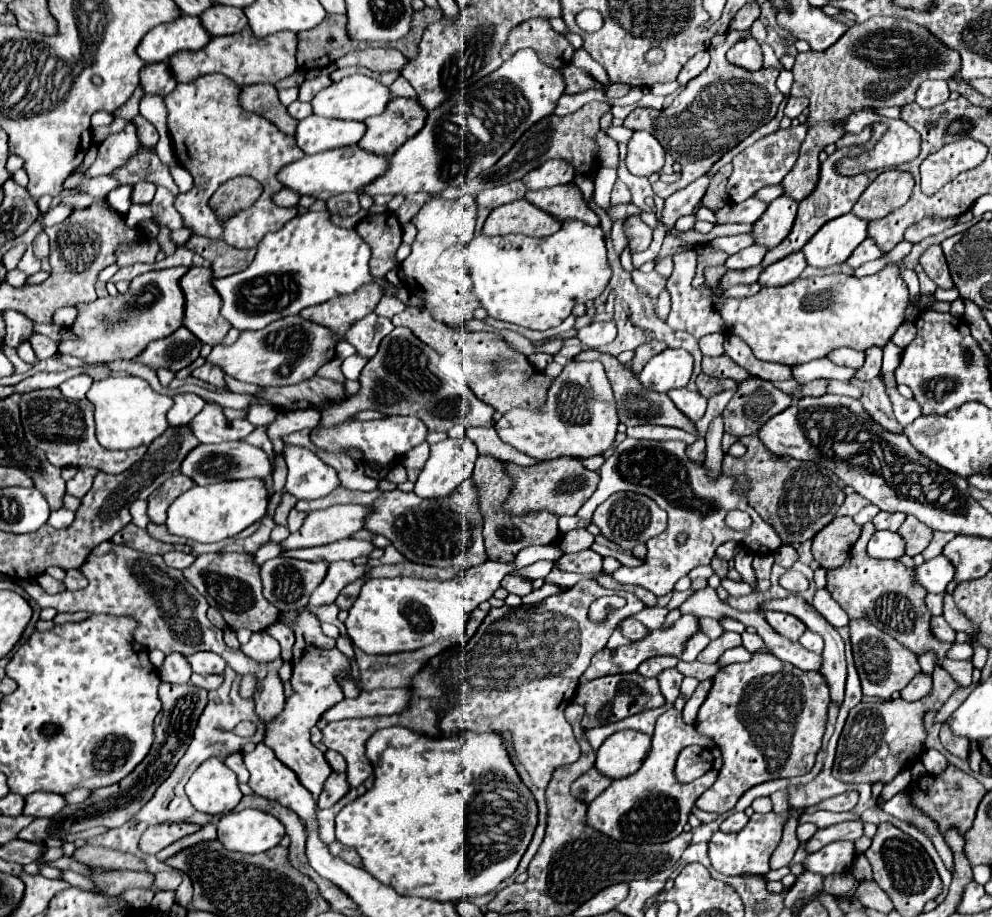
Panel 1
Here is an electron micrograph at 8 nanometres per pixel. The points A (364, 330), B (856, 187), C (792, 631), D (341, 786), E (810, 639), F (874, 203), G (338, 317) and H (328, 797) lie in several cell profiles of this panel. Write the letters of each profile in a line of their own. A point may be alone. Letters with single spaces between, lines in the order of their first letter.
A
B
C
D H
E
F
G

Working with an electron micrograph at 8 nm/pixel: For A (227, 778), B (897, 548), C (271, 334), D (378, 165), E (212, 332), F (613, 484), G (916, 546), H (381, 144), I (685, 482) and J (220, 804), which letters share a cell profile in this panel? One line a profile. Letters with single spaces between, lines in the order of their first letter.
A J
B
C
D
E
F I
G
H

